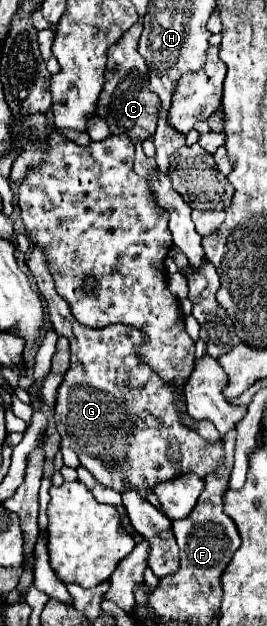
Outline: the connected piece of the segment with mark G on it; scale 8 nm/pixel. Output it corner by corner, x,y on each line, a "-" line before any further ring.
34,249
28,267
34,275
34,281
38,285
38,291
48,303
48,315
54,323
54,331
58,335
66,335
70,339
70,351
72,361
64,375
64,381
58,389
58,403
56,403
56,431
60,435
62,447
70,447
80,463
104,485
122,495
122,485
134,485
142,497
148,497
148,493
156,487
160,481
172,481
174,477
196,473
200,479
206,479
206,475
214,473
224,463
224,441
210,443
202,439
194,429
188,425
182,425
182,413
178,409
180,403
184,403
184,393
180,387
170,385
150,369
150,365
144,365
142,357
138,355
140,347
146,345
146,335
140,333
140,329
132,325
110,325
102,329
88,329
80,325
72,313
68,303
56,293
52,275
46,267
46,257
40,249

